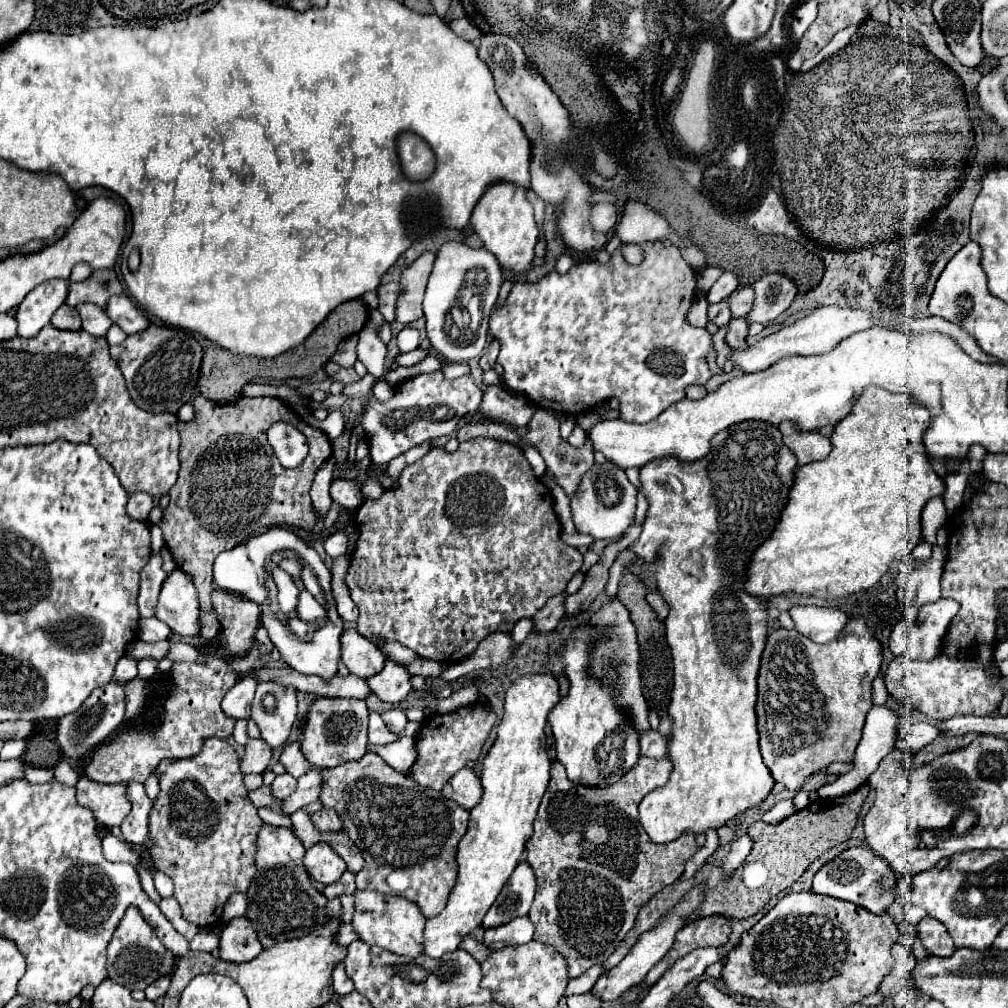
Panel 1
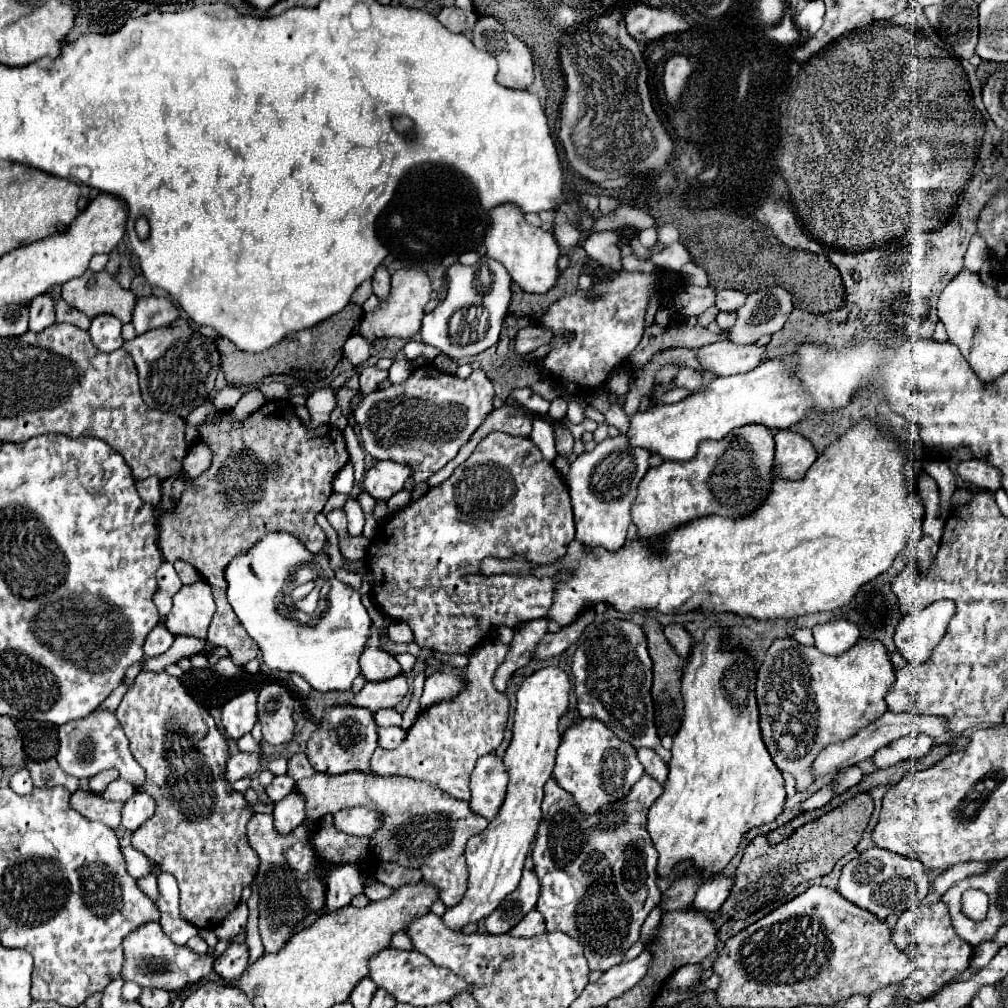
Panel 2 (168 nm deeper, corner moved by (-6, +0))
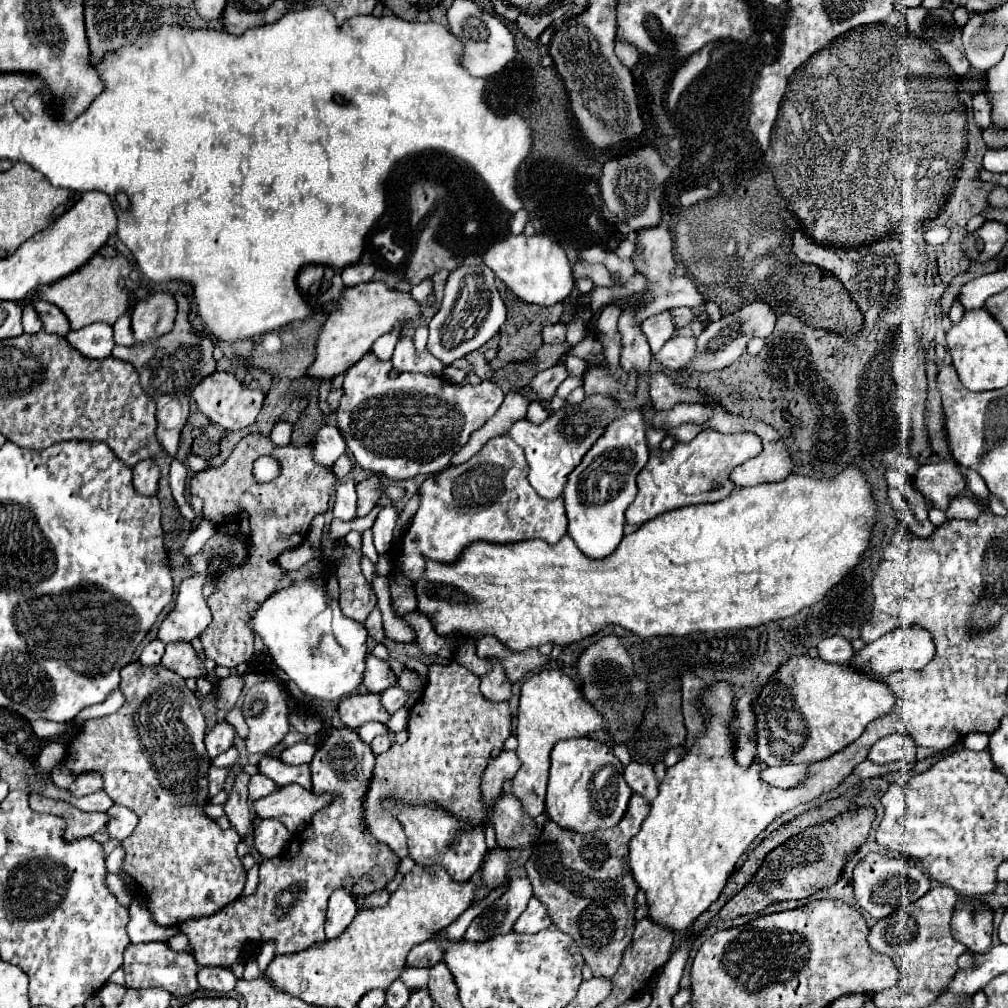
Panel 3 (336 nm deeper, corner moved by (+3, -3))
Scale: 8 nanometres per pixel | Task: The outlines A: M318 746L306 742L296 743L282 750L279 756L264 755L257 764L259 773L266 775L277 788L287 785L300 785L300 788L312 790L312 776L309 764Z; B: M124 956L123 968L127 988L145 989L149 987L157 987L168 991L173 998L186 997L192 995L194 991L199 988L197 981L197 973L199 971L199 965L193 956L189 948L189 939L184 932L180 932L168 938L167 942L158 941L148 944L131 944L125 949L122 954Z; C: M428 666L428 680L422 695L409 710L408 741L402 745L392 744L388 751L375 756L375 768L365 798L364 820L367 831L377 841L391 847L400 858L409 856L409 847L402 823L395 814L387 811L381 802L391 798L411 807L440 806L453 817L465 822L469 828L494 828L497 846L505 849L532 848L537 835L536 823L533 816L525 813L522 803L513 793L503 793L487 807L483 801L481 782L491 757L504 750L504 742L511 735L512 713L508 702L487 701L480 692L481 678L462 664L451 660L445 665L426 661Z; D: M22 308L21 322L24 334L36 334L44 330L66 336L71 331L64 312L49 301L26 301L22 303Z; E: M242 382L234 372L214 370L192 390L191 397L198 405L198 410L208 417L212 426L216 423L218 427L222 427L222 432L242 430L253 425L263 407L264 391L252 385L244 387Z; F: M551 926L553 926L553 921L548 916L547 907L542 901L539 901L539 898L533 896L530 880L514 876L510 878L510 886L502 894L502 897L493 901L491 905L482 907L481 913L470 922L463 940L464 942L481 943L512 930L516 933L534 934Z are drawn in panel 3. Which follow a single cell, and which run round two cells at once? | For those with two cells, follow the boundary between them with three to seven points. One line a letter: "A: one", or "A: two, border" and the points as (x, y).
A: two, border (279, 756), (281, 760), (288, 764), (308, 764)
B: two, border (167, 942), (176, 951), (189, 949)
C: one
D: two, border (31, 301), (30, 304), (39, 316), (43, 329)
E: one
F: two, border (532, 895), (513, 924), (513, 929)

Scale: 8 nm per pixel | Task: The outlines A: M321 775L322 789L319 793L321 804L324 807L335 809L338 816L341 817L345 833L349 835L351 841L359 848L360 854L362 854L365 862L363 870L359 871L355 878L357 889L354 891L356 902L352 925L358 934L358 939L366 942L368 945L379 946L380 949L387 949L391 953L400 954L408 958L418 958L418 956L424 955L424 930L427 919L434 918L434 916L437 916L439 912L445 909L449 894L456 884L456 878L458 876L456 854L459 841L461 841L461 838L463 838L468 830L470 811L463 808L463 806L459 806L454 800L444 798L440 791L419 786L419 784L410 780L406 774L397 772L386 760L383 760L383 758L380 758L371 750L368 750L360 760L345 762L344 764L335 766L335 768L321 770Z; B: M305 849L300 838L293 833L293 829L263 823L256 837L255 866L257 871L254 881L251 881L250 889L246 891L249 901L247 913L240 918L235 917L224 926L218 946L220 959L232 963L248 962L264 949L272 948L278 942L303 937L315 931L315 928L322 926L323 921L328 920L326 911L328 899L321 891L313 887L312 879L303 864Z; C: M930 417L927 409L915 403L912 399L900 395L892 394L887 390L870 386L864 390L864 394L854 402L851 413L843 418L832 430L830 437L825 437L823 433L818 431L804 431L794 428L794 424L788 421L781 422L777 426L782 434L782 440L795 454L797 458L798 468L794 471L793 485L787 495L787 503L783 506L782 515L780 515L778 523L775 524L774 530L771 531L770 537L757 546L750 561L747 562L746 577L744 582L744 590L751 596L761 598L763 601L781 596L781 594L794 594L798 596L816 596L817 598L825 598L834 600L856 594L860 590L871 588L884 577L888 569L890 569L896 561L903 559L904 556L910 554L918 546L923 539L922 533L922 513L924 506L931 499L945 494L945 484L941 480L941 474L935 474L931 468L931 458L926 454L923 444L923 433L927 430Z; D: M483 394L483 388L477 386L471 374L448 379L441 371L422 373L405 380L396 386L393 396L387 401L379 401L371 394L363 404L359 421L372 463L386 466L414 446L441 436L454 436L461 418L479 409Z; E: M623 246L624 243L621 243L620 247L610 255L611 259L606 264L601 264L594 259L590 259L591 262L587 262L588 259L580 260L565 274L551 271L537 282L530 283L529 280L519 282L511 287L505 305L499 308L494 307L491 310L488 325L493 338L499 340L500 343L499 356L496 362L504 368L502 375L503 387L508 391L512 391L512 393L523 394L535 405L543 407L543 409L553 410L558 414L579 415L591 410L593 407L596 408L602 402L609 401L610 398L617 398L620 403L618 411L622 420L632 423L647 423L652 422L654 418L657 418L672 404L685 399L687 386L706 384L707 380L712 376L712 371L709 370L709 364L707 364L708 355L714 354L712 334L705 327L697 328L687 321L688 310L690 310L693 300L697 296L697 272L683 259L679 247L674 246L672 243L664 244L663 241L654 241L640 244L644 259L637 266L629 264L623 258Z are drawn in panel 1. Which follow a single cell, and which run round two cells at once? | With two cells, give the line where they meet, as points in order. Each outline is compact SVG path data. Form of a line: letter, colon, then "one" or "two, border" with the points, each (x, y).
A: two, border (357, 889), (375, 889), (383, 893), (406, 897), (415, 904), (426, 919)
B: two, border (244, 916), (250, 921), (263, 949)
C: two, border (829, 437), (828, 440), (831, 448), (823, 459), (818, 459), (798, 467)
D: one
E: one

